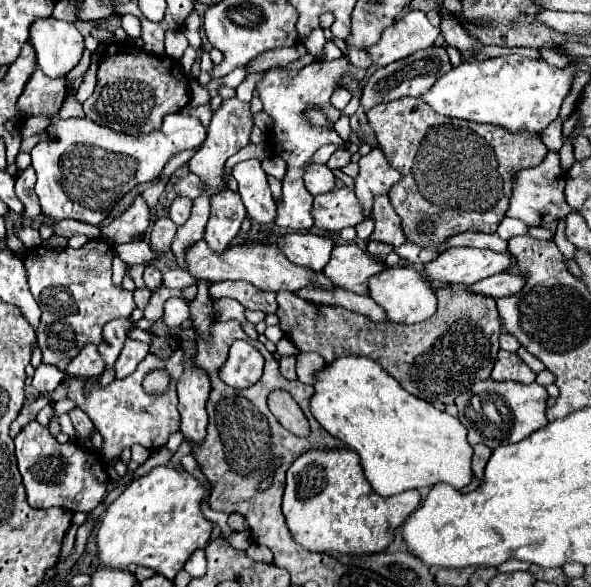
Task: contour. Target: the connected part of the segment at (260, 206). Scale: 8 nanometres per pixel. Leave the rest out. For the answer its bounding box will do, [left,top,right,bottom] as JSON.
[233,159,275,223]

